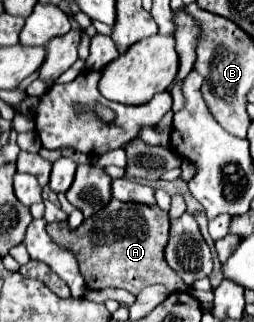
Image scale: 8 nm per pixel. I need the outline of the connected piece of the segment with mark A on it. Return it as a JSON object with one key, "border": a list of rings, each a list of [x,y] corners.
{"border":[[[111,200],[105,208],[85,218],[79,228],[71,230],[63,220],[47,224],[47,232],[57,244],[69,248],[77,256],[81,274],[93,290],[123,288],[135,296],[151,284],[163,284],[169,292],[187,290],[183,280],[165,264],[163,250],[169,236],[169,212],[163,212],[159,206]]]}

